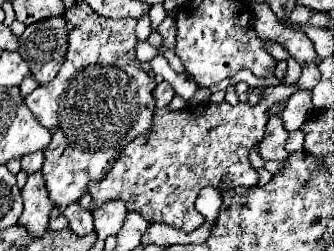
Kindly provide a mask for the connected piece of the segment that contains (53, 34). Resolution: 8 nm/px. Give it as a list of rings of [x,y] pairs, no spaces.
[[[47,18],[33,22],[19,36],[19,54],[27,64],[31,64],[31,74],[39,86],[49,84],[59,72],[67,46],[67,28],[65,20]]]

